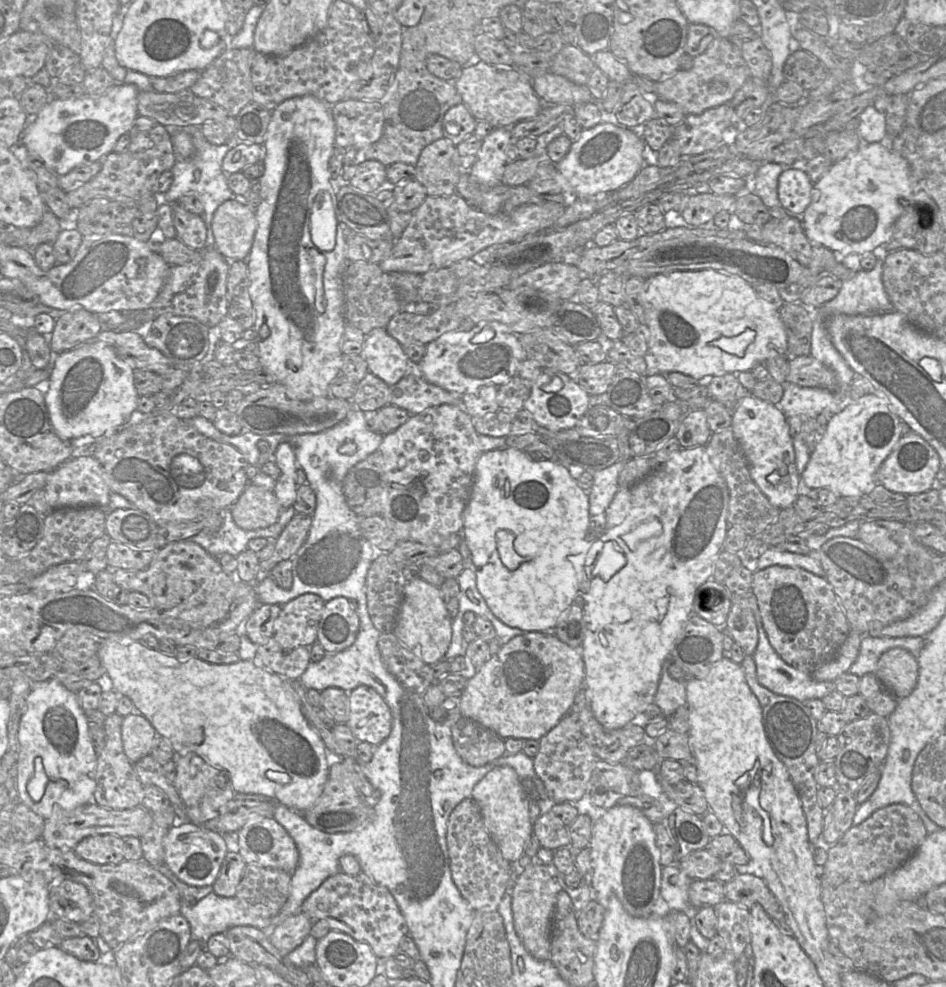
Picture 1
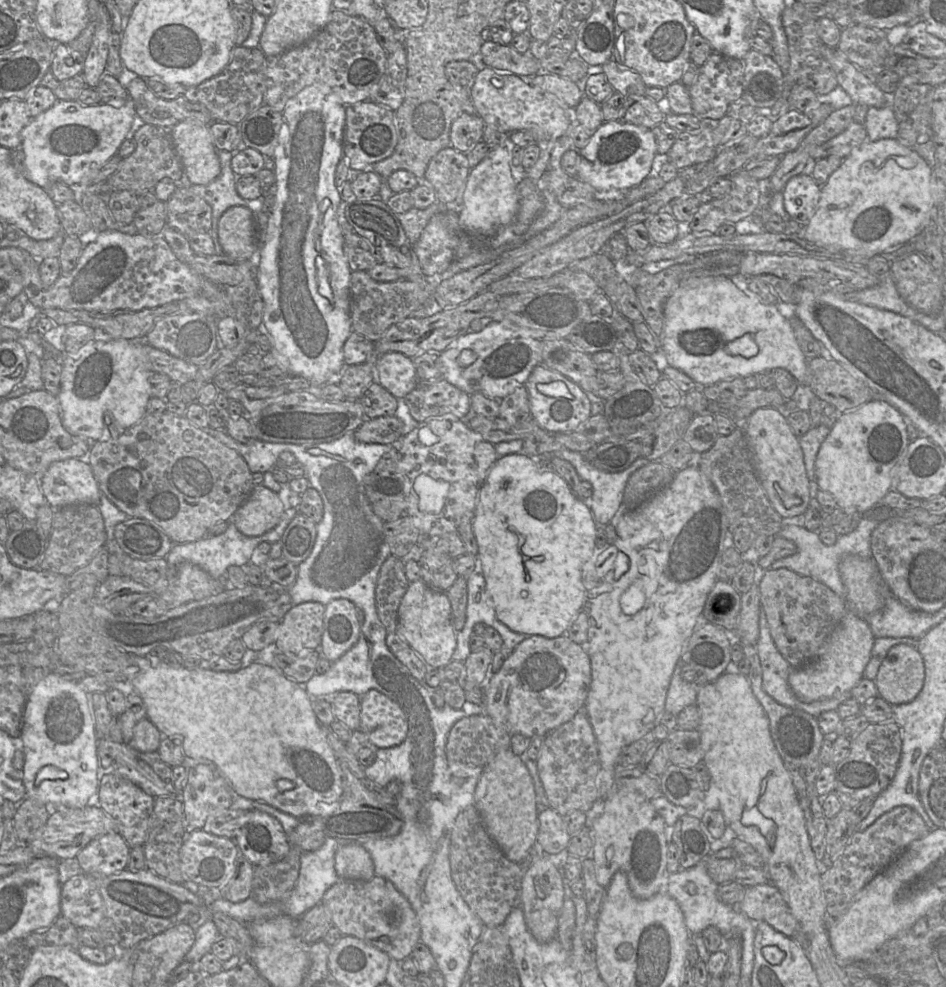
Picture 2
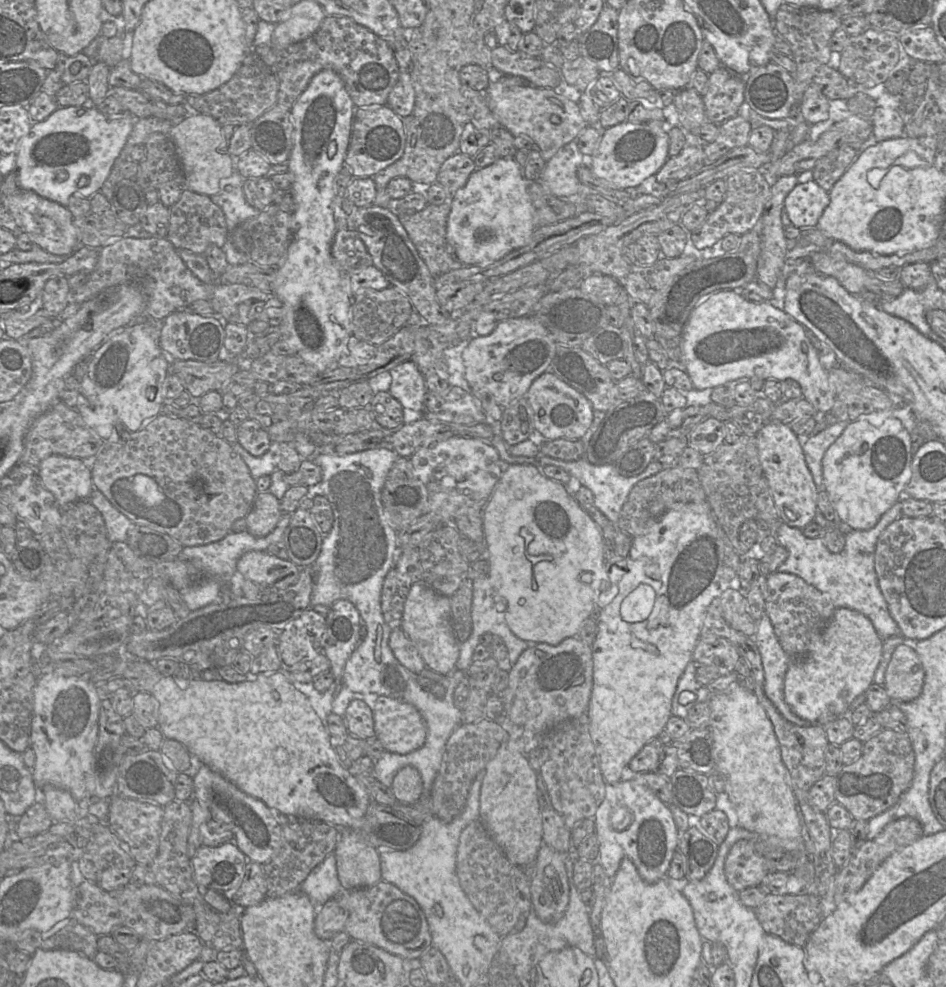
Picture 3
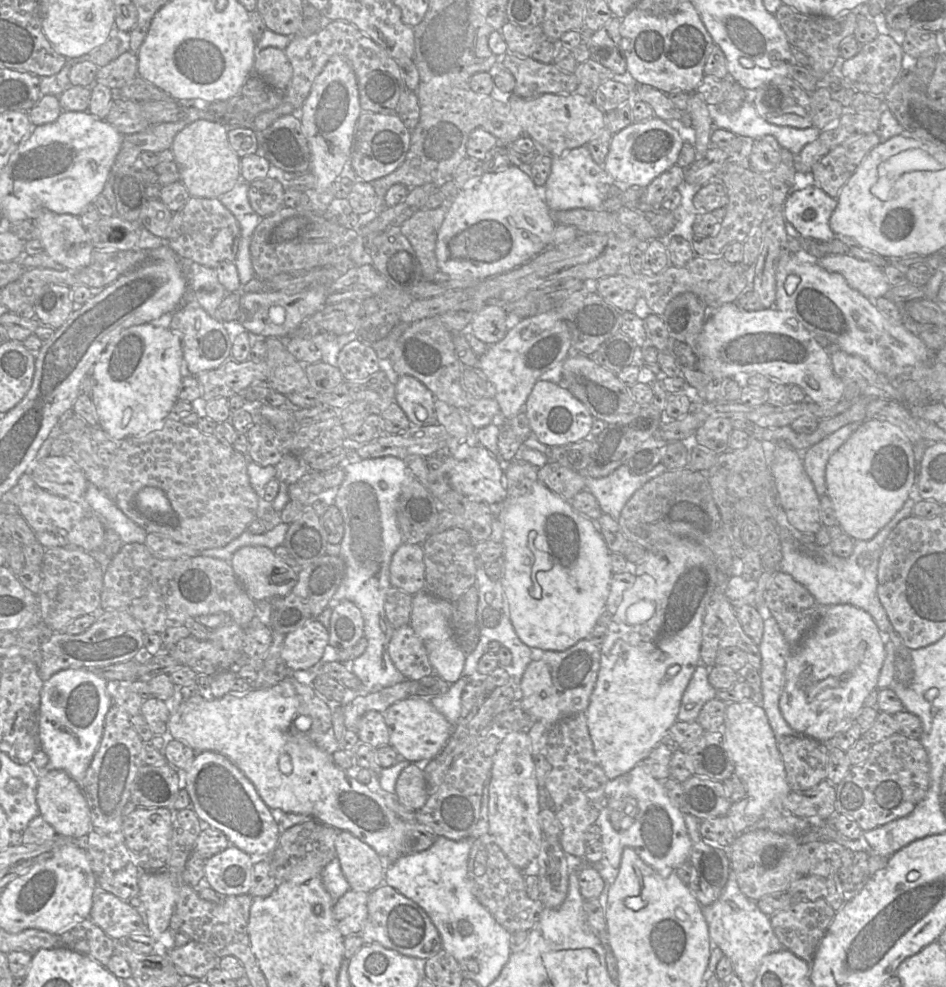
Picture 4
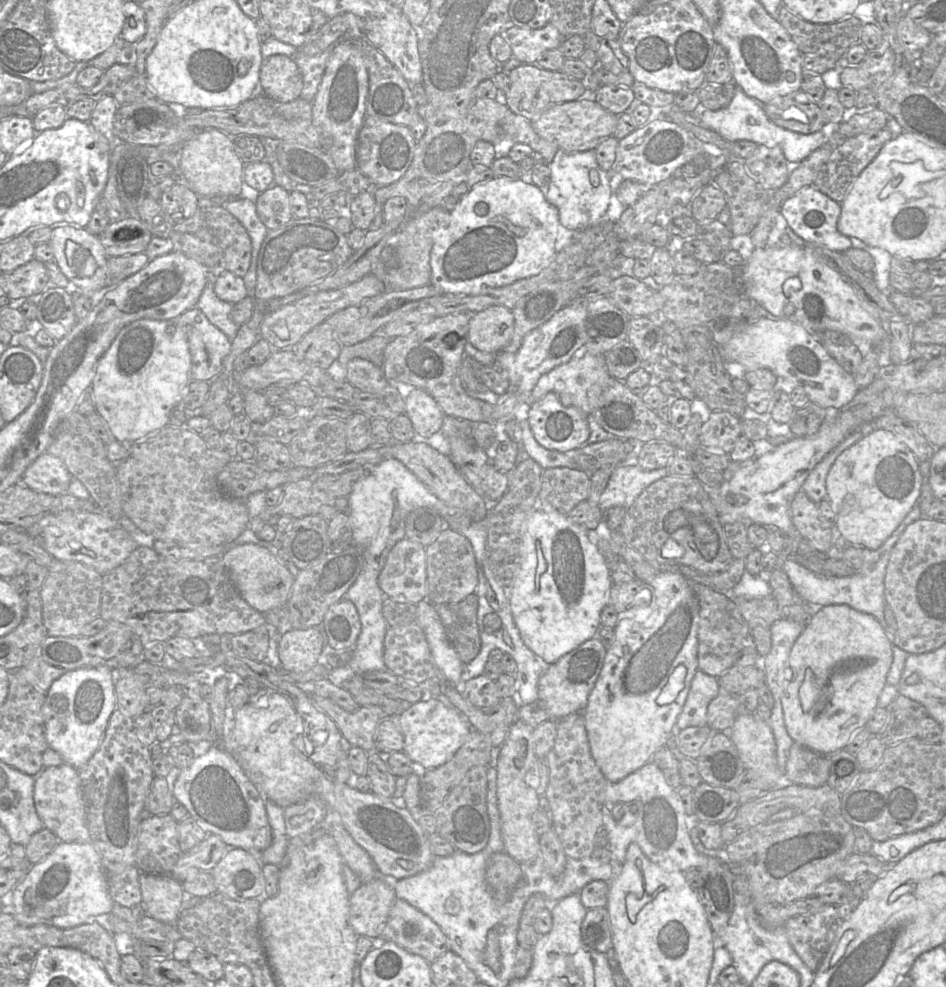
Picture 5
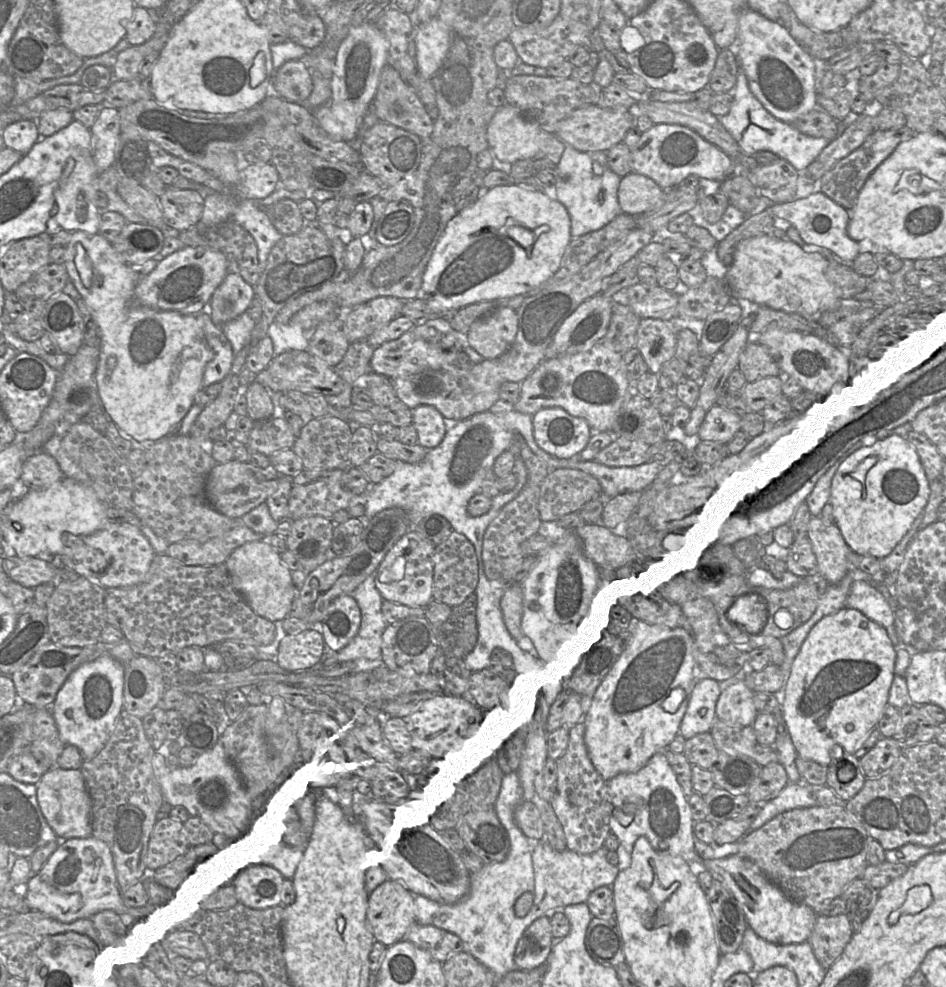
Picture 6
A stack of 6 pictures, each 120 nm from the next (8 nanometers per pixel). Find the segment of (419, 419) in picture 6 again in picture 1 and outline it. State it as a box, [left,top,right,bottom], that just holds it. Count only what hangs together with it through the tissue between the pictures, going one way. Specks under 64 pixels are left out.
[360,328,412,386]

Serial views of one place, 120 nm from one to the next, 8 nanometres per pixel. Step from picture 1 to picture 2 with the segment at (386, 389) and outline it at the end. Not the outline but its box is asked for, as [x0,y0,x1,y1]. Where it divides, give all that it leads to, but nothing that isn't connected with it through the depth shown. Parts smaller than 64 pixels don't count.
[357,382,398,418]

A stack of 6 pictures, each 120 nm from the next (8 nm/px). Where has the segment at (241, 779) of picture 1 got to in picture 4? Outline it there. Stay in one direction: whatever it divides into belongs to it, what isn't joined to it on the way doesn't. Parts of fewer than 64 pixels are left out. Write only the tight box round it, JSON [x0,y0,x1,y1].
[168,678,408,864]

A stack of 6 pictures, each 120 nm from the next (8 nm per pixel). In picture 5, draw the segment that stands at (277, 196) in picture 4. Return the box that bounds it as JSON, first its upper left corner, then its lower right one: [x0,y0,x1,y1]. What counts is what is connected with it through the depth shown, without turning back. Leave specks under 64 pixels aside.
[255,184,293,230]

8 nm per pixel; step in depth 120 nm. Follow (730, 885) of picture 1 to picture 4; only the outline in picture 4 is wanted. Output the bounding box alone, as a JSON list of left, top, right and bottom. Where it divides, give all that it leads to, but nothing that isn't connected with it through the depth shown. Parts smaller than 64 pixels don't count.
[770,898,835,967]

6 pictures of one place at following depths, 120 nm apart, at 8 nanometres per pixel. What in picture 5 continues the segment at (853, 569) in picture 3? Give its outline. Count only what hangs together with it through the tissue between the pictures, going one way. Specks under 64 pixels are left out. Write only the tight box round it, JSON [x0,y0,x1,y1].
[783,499,922,635]

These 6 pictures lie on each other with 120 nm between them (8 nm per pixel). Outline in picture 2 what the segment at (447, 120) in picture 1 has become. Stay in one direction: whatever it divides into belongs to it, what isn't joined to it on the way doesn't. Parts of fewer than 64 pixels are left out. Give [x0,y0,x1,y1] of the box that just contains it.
[450,114,485,153]

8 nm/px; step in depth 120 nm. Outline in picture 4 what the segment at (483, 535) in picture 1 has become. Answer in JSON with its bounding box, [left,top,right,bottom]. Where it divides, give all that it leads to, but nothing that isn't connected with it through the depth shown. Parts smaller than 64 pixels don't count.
[500,480,612,651]

